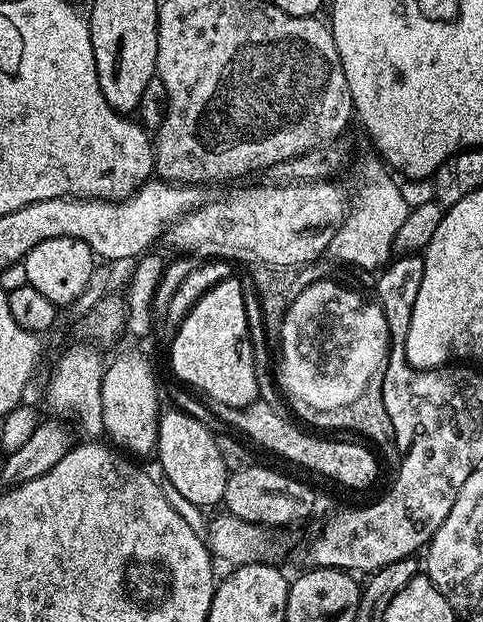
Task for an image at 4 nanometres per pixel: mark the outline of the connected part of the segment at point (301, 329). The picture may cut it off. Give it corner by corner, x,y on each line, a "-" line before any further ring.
328,279
328,280
317,281
317,282
311,283
310,285
308,285
307,288
305,288
303,291
301,291
301,293
299,293
299,295
297,295
297,299
295,299
295,301
293,301
293,303
291,303
288,311
286,312
286,315
284,316
284,318
282,320
281,328
279,330
279,338
280,338
279,347
281,347
281,365
279,367
279,373
281,375
281,387
284,391
284,393
287,395
287,399
288,399
292,409
295,411
295,413
297,415
295,417
300,422
303,422
304,424
309,423
307,425
311,426
312,428
319,427
321,429
339,429
341,431
338,431
338,432
341,432
341,433
347,433
347,432
343,432
343,431
353,431
355,433
359,433
364,436
364,437
361,436
364,440
369,439
367,441
371,442
380,451
381,455
383,453
387,460
389,460
389,461
392,460
392,462
394,462
397,457
397,450
398,450
399,444
397,443
396,435
393,432
392,418
389,417
389,414
387,413
387,409
385,409
385,401
384,401
384,377
385,377
385,369
388,365
388,353
389,353
389,349
390,349
390,340
388,337
388,323
385,321
384,311
381,310
378,302
371,301
371,303
369,303
367,300
363,299
365,297
358,290
355,290
356,291
355,292
355,291
353,291
347,287
343,287
335,282
336,282
336,280

